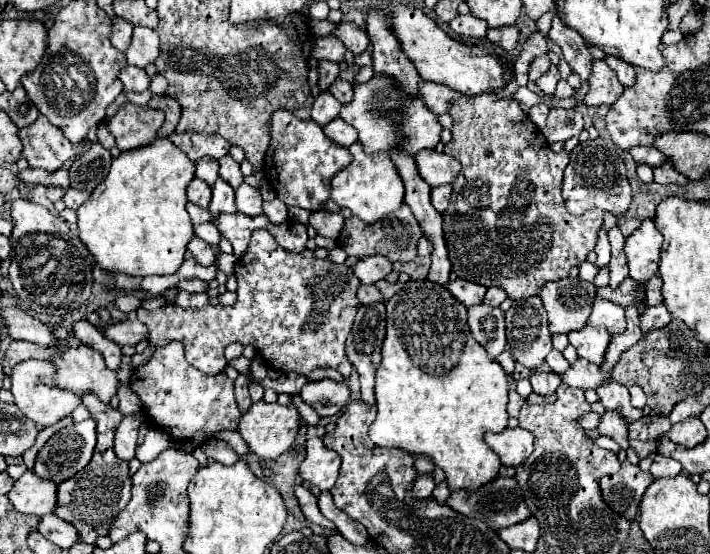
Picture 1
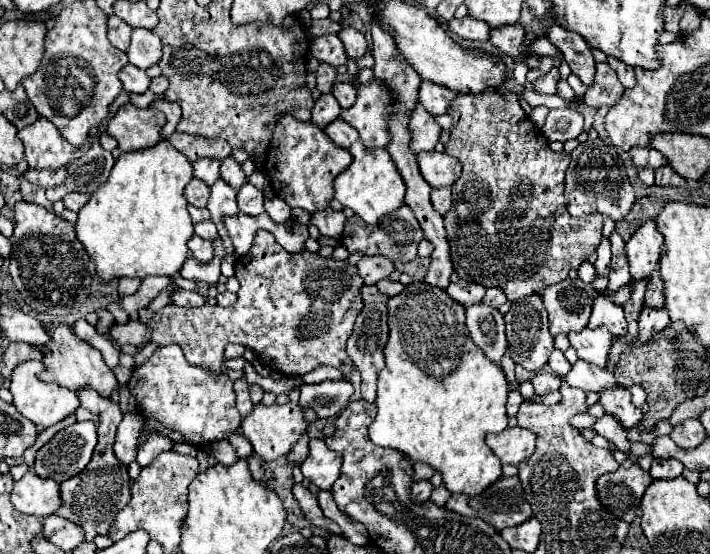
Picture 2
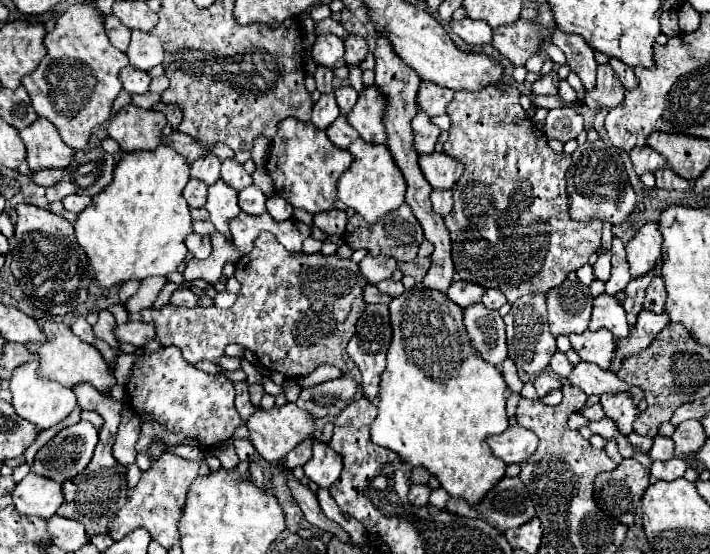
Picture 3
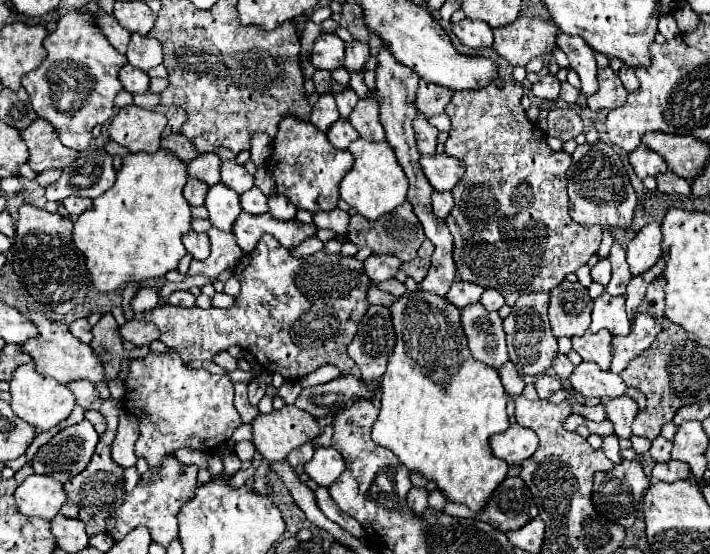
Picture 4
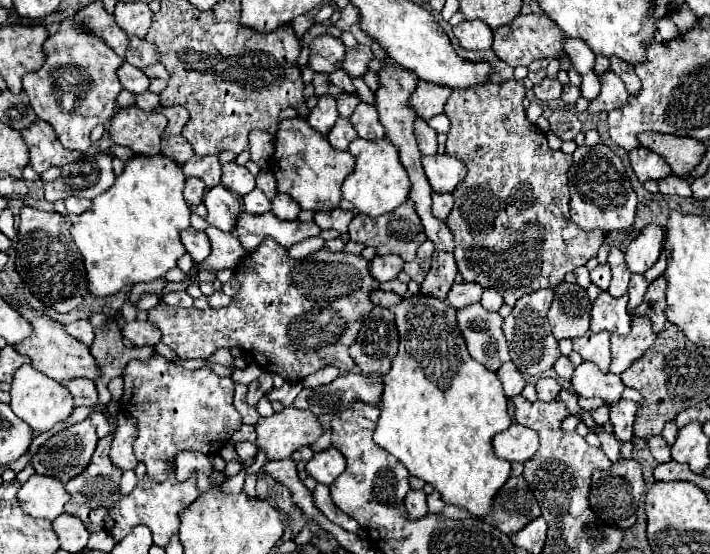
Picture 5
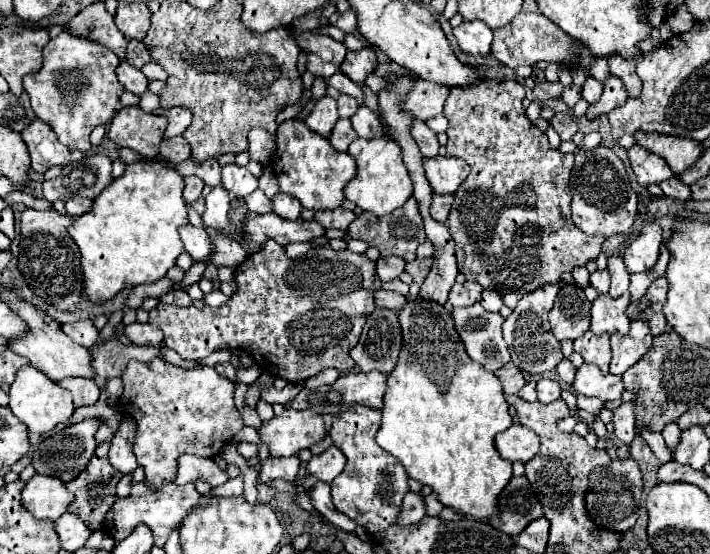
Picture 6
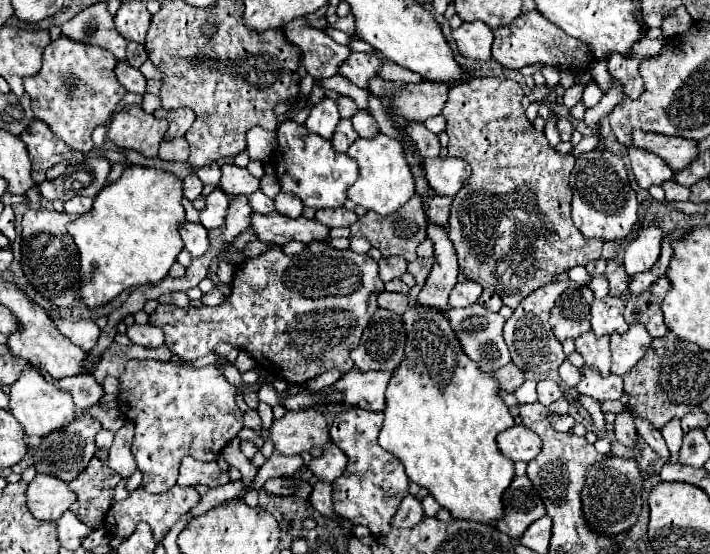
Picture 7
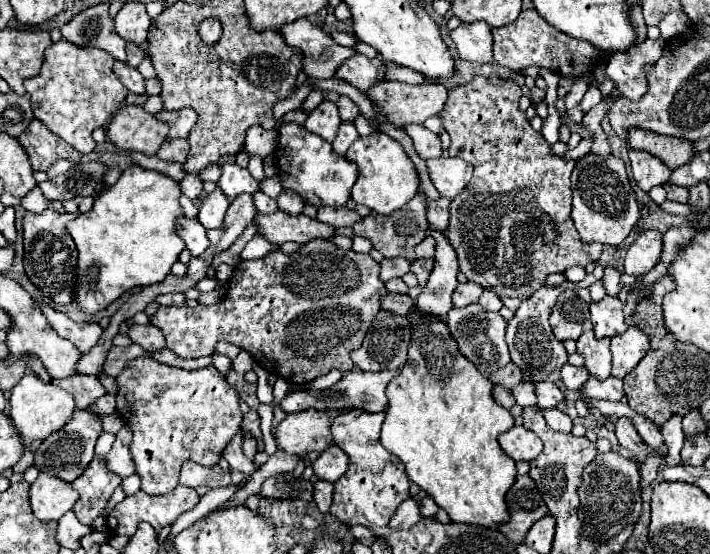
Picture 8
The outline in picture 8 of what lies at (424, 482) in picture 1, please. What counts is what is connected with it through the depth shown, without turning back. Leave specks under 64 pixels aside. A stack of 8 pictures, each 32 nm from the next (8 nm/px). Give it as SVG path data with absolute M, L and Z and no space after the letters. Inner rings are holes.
M406 498L400 506L398 512L392 516L390 520L390 528L410 528L420 520L420 510L418 510L418 502L412 498Z

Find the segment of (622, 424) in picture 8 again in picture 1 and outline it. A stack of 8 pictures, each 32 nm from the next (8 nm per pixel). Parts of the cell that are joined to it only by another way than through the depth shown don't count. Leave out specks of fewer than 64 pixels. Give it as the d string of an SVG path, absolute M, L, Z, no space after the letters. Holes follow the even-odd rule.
M608 380L606 384L600 386L600 390L596 390L598 396L600 396L600 402L606 410L616 410L624 420L626 424L632 424L636 420L640 420L644 414L642 410L634 408L630 404L630 394L628 394L628 388L614 382L614 380Z

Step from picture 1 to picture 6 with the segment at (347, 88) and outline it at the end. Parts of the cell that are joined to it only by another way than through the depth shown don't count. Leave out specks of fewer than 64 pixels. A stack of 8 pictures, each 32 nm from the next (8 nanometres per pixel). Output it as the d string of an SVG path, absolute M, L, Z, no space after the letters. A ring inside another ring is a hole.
M342 94L342 96L338 98L338 114L340 114L342 118L350 118L350 116L356 112L356 108L358 108L358 102L356 102L352 96Z

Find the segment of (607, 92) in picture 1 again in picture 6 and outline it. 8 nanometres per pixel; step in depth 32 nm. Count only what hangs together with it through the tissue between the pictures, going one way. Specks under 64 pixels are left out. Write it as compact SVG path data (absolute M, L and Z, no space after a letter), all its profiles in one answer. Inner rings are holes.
M610 76L604 84L604 92L602 92L602 98L588 108L586 112L586 118L588 120L596 120L600 114L608 114L610 110L614 110L616 106L624 104L624 100L628 98L626 90L624 90L624 84L616 78L616 76Z

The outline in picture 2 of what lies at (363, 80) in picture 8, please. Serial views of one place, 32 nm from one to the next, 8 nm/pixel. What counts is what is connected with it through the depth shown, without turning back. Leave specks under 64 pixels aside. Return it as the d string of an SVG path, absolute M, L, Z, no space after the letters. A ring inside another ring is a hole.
M342 28L342 32L340 32L338 36L340 36L340 40L344 42L344 46L346 46L346 56L348 56L350 60L358 60L358 58L362 58L362 56L366 54L368 42L366 42L364 34L360 34L358 30L354 30L354 28Z

